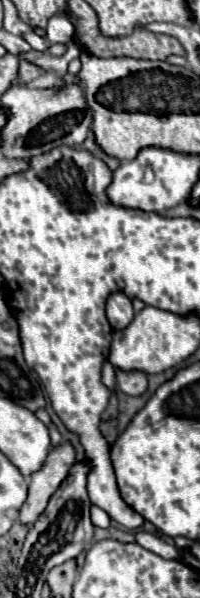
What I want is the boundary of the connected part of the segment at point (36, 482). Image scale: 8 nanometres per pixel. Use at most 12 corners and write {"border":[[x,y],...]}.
{"border":[[61,442],[43,468],[29,476],[23,524],[41,516],[57,486],[67,478],[75,448]]}

